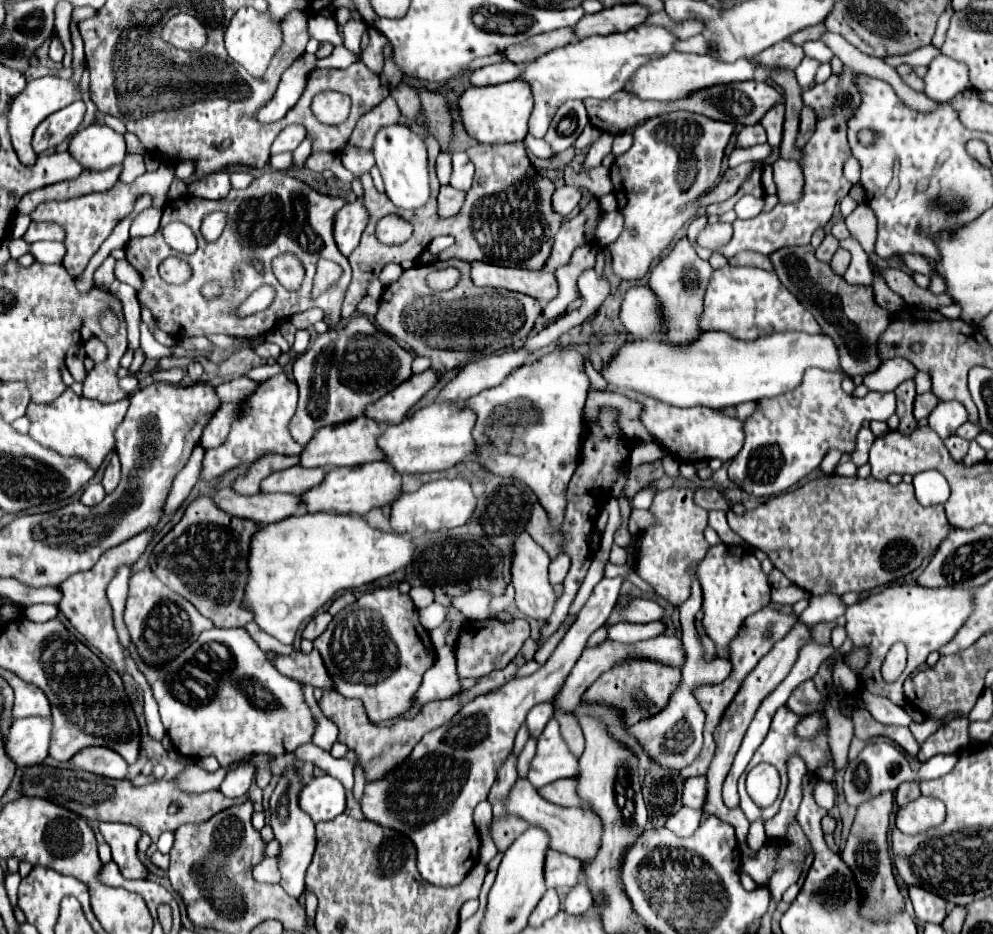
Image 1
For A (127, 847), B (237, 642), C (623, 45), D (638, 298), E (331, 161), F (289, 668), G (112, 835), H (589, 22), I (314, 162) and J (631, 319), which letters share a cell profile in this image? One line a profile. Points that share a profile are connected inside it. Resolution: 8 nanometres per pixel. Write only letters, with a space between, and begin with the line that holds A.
A G
B
C
D J
E I
F
H

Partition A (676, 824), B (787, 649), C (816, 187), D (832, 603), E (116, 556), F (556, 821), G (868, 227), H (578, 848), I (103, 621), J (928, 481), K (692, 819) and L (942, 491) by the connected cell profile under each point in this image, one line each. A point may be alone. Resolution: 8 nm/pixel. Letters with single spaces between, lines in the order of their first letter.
A K
B
C
D
E I
F H
G
J L

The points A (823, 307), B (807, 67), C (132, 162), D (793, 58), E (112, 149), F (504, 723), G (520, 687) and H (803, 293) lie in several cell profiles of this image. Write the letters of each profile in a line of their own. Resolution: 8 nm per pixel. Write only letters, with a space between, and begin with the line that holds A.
A H
B
C
D
E
F G

